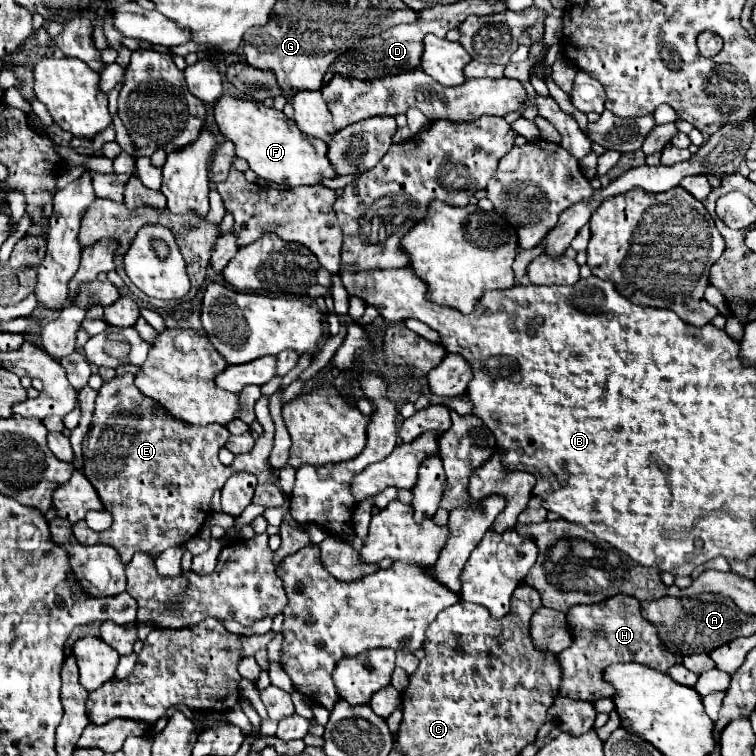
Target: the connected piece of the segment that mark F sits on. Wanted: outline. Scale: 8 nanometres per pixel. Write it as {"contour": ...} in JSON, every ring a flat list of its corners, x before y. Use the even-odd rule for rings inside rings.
{"contour":[[221,96,215,102,215,122,219,132,235,144,235,156,243,158,259,178,295,188,303,184,319,184,323,178,335,176,333,166,327,160,327,144,299,132,293,120,271,106]]}

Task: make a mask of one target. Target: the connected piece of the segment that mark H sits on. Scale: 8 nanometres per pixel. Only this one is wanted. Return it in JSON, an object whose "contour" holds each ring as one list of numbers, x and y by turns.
{"contour":[[613,596,599,604,569,608,567,624,573,634,573,644,557,656,561,668,559,696,587,702,591,702,591,698,611,698,615,690,603,682,603,670,613,662,637,662,657,672,667,672,671,666,681,664,681,656,671,654,663,646,657,628,641,616,639,600,631,596]]}

